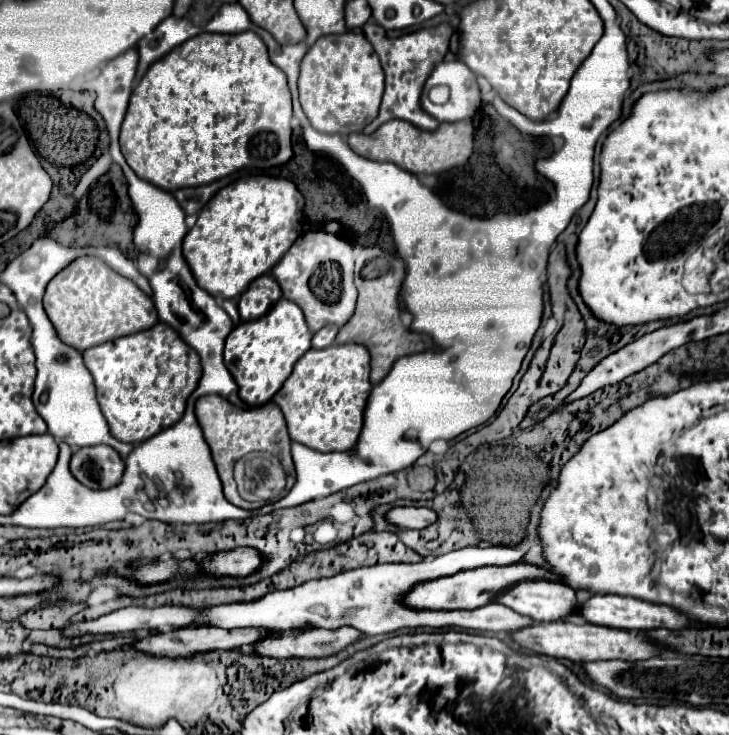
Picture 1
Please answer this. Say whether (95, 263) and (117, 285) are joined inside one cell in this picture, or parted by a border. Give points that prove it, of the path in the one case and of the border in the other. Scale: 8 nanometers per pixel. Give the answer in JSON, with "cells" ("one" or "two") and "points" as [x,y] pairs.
{"cells":"one","points":[[109,272]]}

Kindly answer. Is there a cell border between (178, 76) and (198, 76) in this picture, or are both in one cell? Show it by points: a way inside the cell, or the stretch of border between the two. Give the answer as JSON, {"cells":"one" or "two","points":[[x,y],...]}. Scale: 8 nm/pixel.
{"cells":"one","points":[[188,74]]}

